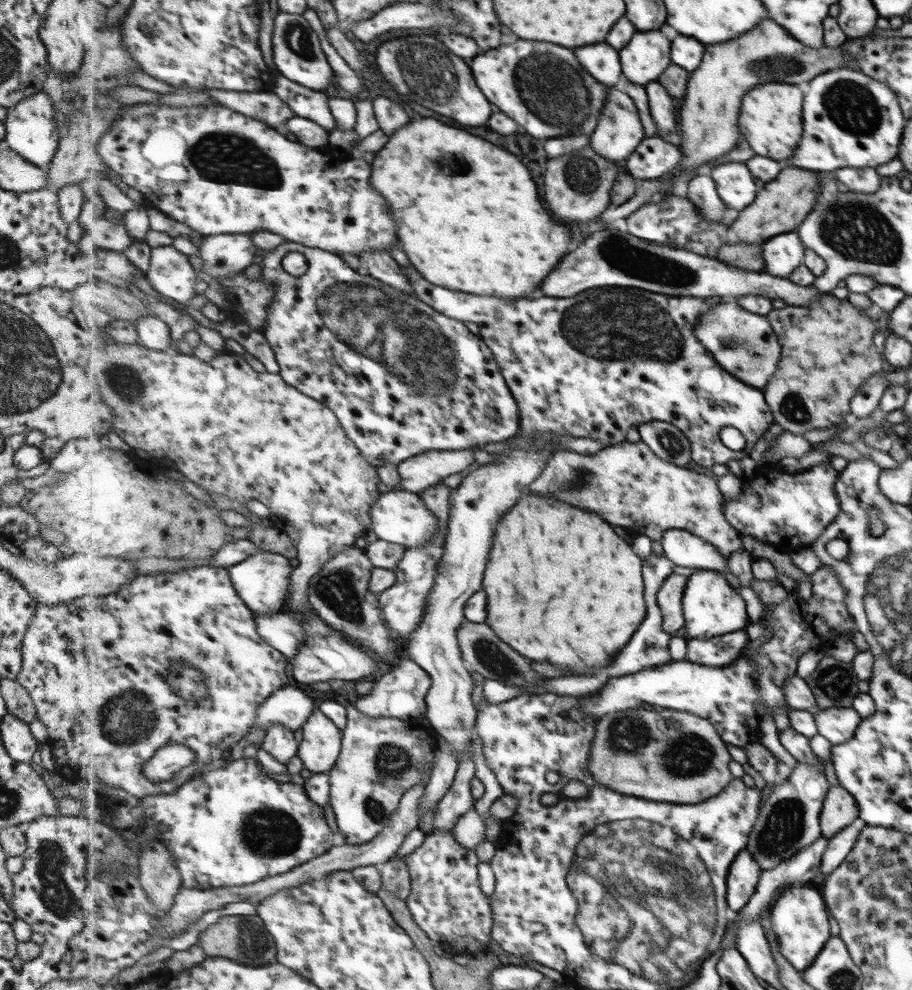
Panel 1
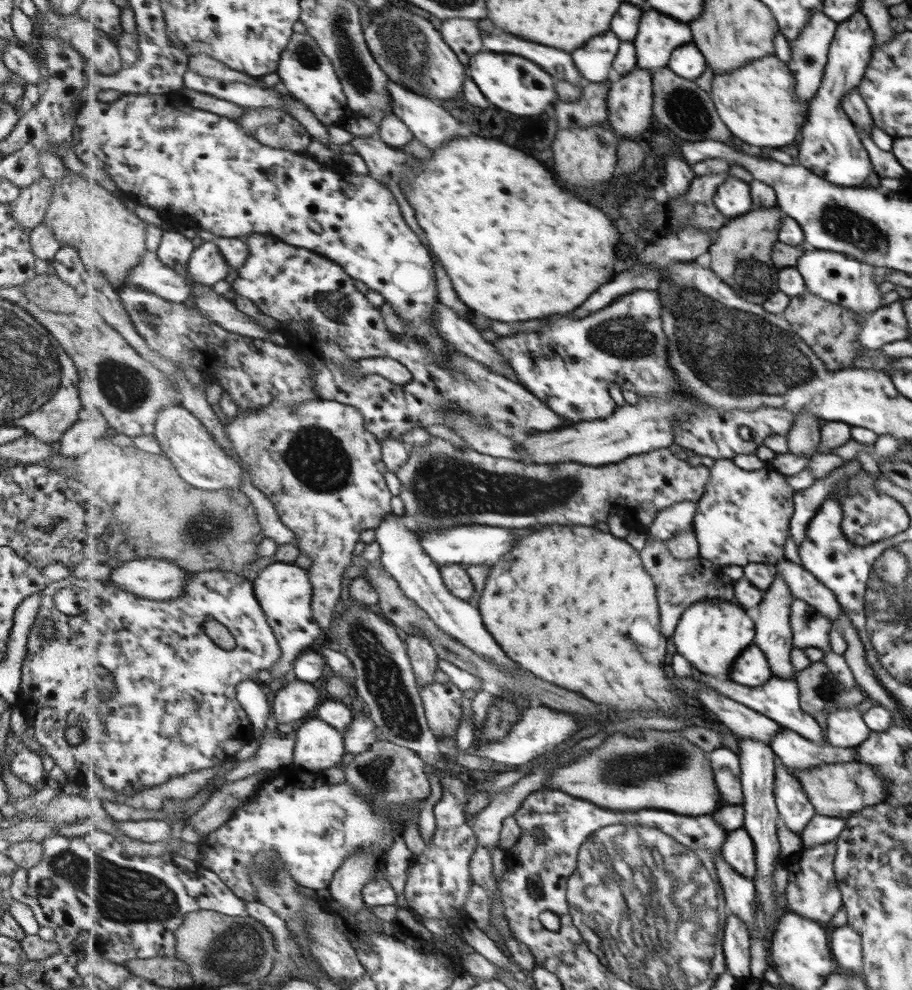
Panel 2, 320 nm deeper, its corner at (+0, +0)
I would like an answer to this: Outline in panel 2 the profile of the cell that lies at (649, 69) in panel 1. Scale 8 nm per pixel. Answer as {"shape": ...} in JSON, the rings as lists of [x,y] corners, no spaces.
{"shape":[[[649,10],[642,16],[638,36],[634,39],[638,66],[650,71],[667,67],[674,50],[690,42],[694,42],[694,34],[689,23]]]}

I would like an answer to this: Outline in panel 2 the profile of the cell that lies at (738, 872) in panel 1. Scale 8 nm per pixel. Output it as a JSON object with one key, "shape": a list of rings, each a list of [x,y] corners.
{"shape":[[[743,827],[729,832],[722,848],[725,860],[743,876],[753,879],[757,869],[757,855],[751,835]]]}

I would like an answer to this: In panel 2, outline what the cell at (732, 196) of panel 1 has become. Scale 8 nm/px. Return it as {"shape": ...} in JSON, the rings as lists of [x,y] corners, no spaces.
{"shape":[[[729,178],[718,192],[714,198],[715,205],[728,220],[741,217],[753,209],[751,186],[739,178]]]}

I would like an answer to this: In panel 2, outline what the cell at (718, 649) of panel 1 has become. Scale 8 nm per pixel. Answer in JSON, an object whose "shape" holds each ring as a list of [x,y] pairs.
{"shape":[[[752,643],[739,656],[730,679],[744,686],[757,687],[769,680],[770,666],[760,647]]]}

